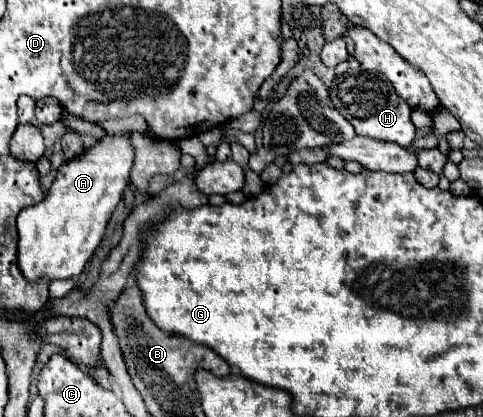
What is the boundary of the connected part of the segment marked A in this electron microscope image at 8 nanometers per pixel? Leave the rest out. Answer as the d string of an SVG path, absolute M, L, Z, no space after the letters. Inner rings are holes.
M121 131L121 133L107 133L105 137L97 139L97 143L89 149L85 149L81 155L65 161L59 171L57 177L51 185L51 189L47 191L47 197L35 205L35 207L27 207L19 213L17 217L17 229L19 229L19 253L17 253L17 261L19 261L19 269L23 271L23 275L27 279L39 279L39 277L47 277L47 279L75 279L81 275L85 263L91 259L91 255L95 253L95 249L99 247L105 227L117 207L117 203L121 201L123 189L129 183L129 173L131 173L131 165L133 165L133 157L135 157L135 149L131 145L131 131Z

